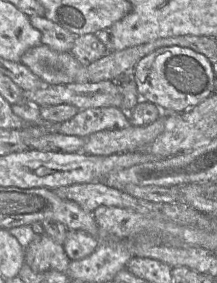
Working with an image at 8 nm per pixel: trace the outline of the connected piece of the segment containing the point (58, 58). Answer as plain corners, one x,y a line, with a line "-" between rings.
45,44
28,49
20,61
47,84
69,84
83,65
70,52
57,52

